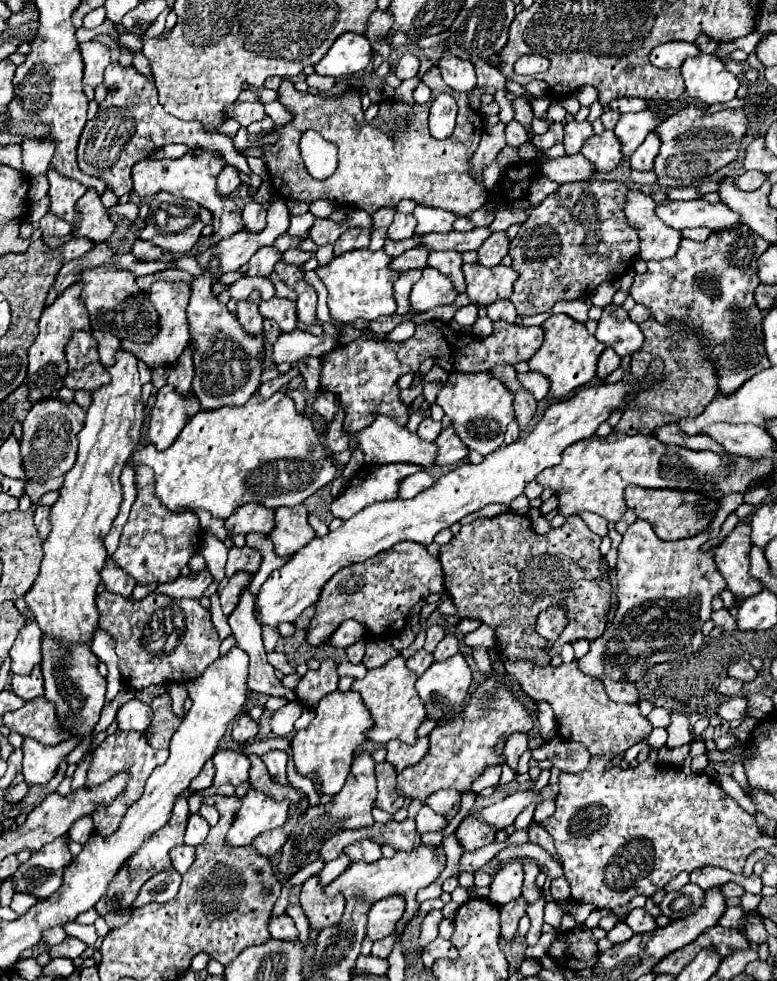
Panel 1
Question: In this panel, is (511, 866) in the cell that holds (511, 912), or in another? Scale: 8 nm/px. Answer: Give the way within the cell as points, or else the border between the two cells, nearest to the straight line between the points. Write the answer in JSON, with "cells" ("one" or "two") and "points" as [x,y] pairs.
{"cells":"two","points":[[500,906],[505,905],[506,903],[509,903],[510,901],[516,900],[518,897],[523,896]]}

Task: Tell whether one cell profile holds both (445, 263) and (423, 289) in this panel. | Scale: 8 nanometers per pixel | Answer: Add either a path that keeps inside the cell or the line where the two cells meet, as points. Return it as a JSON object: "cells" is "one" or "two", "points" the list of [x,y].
{"cells":"two","points":[[429,266],[450,278],[457,295]]}

